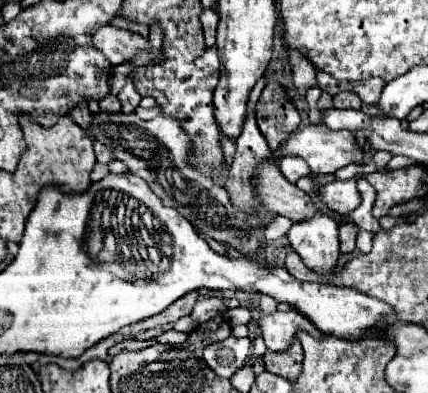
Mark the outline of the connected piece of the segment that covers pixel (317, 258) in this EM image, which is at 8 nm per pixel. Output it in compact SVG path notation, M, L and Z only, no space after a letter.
M323 214L295 222L287 232L289 246L315 272L331 274L339 258L339 224Z

